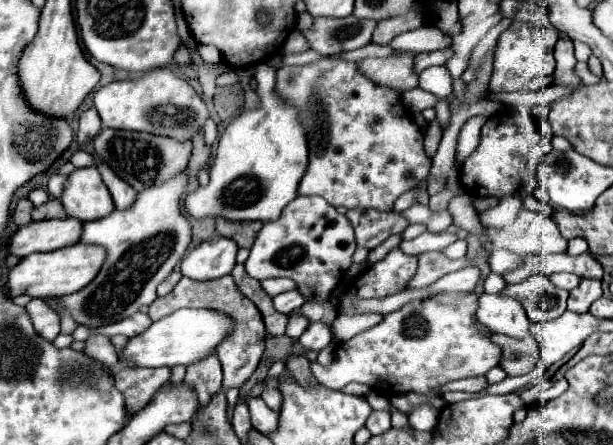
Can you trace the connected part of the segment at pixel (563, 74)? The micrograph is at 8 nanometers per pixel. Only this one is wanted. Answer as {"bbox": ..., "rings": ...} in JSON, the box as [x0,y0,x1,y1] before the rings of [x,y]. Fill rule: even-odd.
{"bbox":[554,38,580,84],"rings":[[[560,38],[554,48],[556,70],[554,70],[554,84],[580,84],[580,78],[574,74],[574,46],[570,38]]]}

